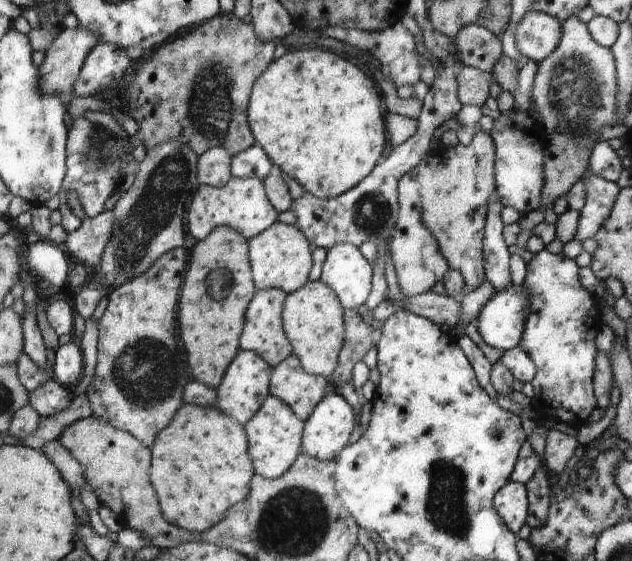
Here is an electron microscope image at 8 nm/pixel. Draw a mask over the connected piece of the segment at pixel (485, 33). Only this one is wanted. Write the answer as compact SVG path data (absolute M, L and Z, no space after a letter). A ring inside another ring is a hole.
M467 23L454 40L462 66L491 72L494 62L502 56L500 37L485 27Z

